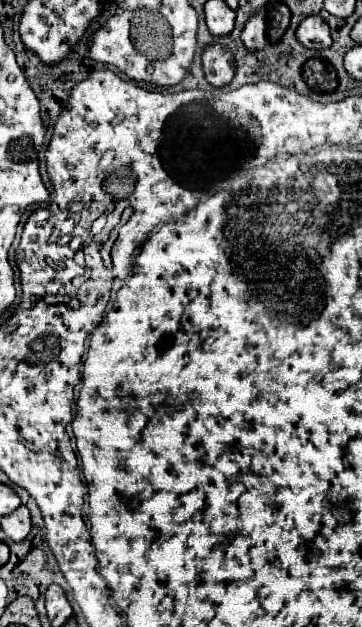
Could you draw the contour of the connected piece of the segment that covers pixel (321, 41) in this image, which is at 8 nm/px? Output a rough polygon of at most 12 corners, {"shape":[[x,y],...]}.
{"shape":[[306,16],[296,38],[306,48],[330,48],[330,28],[320,16]]}

